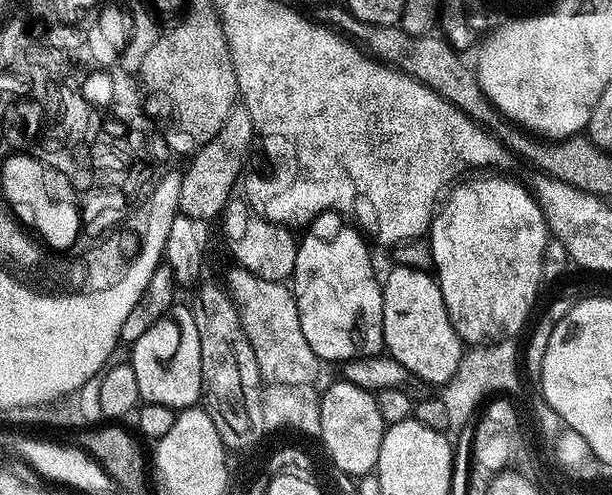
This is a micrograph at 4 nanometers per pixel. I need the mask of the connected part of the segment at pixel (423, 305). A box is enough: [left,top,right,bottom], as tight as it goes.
[382,265,466,387]

